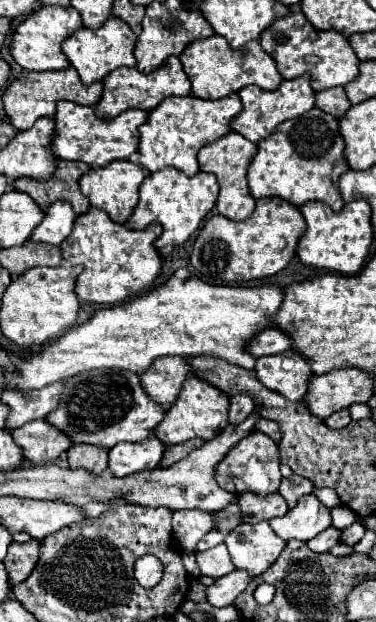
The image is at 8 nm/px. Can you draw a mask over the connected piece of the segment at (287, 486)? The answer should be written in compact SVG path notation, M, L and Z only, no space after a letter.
M292 475L290 479L282 479L282 485L280 485L278 493L286 499L288 507L292 509L292 507L298 503L298 499L300 499L302 495L312 493L312 489L314 489L314 485L312 485L308 479L304 479L304 477L300 477L300 475Z

